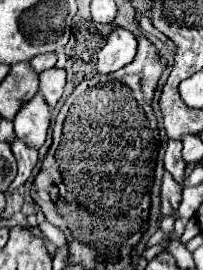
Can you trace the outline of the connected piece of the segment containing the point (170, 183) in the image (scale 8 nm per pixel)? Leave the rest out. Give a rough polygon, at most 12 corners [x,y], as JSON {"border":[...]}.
{"border":[[164,173],[160,197],[162,215],[174,215],[182,201],[182,189]]}

